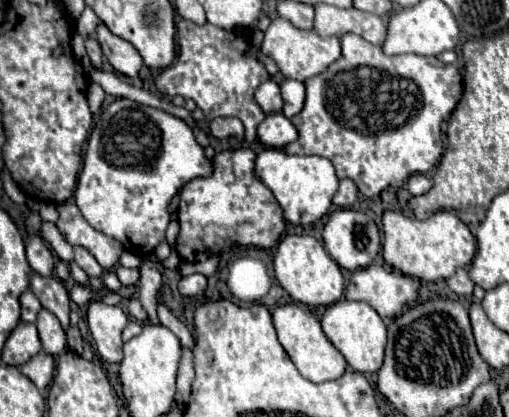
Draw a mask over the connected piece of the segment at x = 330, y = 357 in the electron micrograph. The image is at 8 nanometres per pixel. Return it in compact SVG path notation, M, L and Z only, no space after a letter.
M285 304L277 306L273 310L273 324L279 336L281 346L297 366L299 374L311 382L327 382L327 380L337 380L343 376L347 362L343 354L329 342L329 338L323 334L319 320L313 316L313 312L303 306L303 304Z

